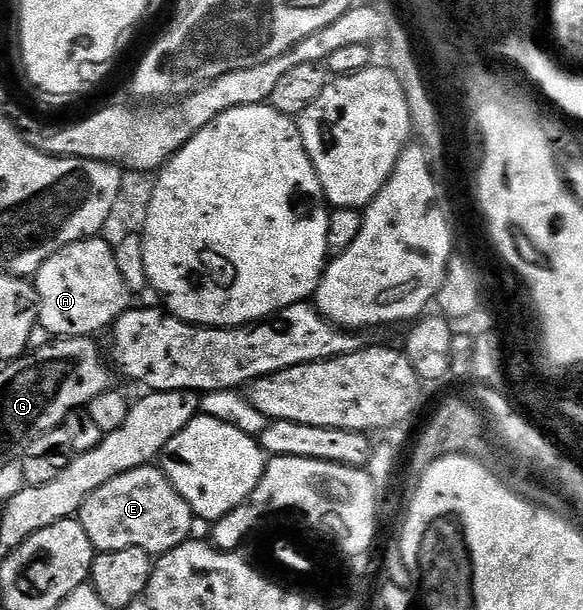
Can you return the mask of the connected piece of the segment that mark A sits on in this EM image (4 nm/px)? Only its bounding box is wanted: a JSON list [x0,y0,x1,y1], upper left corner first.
[35,237,131,338]

